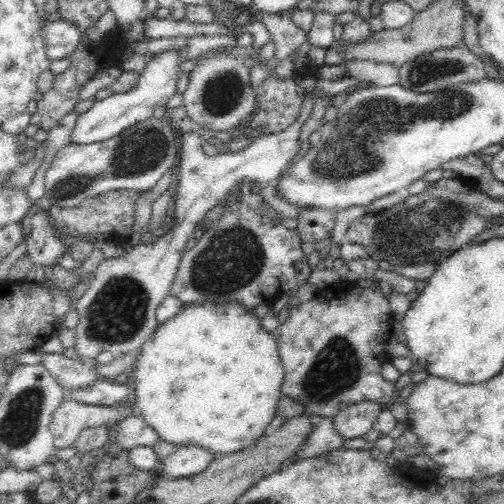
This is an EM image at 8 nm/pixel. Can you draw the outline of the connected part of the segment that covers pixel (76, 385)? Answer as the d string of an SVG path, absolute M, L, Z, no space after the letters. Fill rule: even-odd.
M44 354L41 364L52 374L64 393L70 395L96 384L102 378L91 365L66 358L62 354Z

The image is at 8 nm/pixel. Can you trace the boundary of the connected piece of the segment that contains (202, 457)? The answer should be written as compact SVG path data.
M178 445L176 452L163 460L159 473L170 478L187 478L206 470L212 459L213 454L207 448Z

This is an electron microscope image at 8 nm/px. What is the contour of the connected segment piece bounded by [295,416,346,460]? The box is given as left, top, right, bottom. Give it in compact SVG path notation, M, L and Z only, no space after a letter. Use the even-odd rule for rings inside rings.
M317 416L314 421L314 430L303 442L295 458L302 460L302 458L320 456L322 452L344 447L345 441L346 438L334 428L334 420Z

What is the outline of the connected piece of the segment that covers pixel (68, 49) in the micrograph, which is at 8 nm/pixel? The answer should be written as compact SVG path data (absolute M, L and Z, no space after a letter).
M63 19L43 24L43 39L47 57L51 61L72 56L81 41L79 28Z

